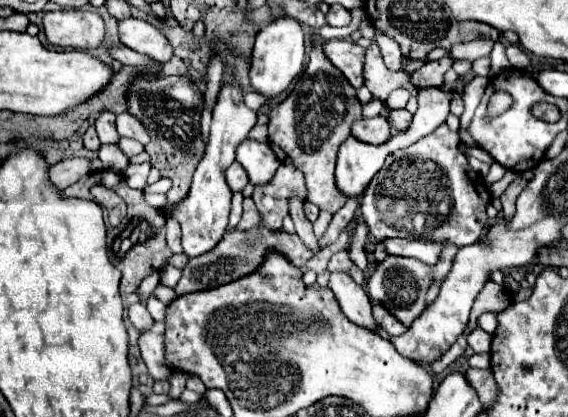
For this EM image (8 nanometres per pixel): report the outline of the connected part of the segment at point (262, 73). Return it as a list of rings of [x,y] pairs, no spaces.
[[[278,18],[272,24],[264,26],[254,42],[252,62],[250,62],[250,86],[254,92],[266,96],[268,100],[278,98],[294,80],[294,76],[302,70],[304,64],[304,34],[300,24],[294,18]]]

